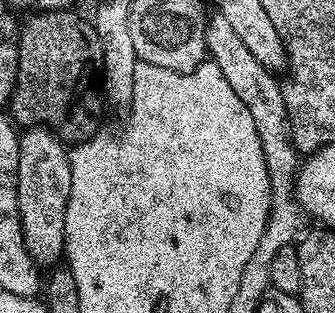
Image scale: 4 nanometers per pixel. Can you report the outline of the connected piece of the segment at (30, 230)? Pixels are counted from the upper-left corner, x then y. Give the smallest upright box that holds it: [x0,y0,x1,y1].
[16,128,70,267]

